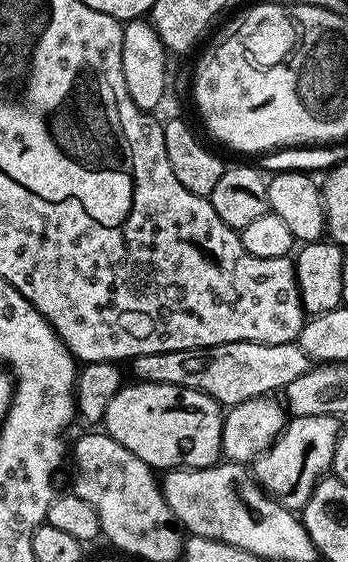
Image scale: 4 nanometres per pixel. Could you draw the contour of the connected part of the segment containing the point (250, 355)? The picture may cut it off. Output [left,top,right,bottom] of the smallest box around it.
[129,342,313,406]

